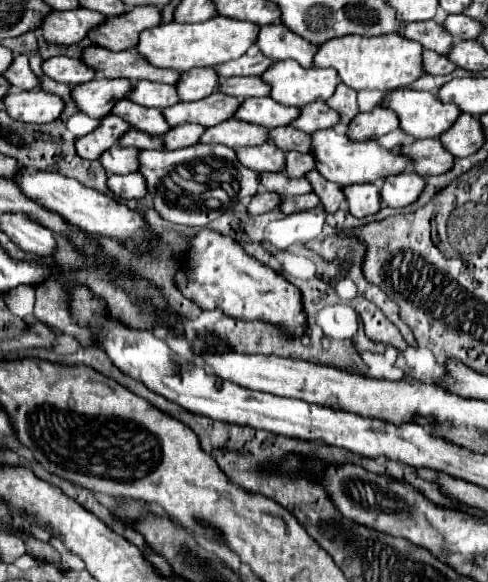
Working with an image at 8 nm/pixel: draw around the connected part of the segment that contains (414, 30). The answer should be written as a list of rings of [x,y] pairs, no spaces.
[[[427,20],[427,22],[411,22],[405,26],[403,32],[405,38],[419,42],[423,48],[433,50],[437,54],[447,54],[453,38],[451,34],[447,34],[447,30],[443,26],[439,26],[435,20]]]

